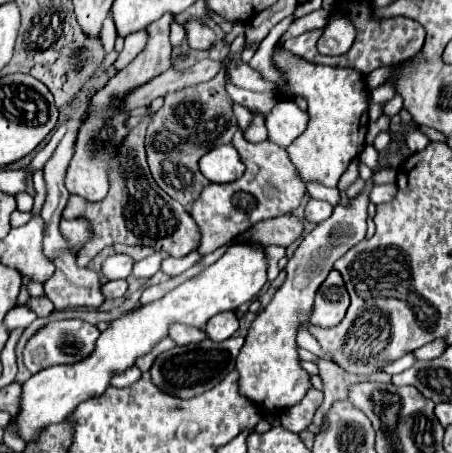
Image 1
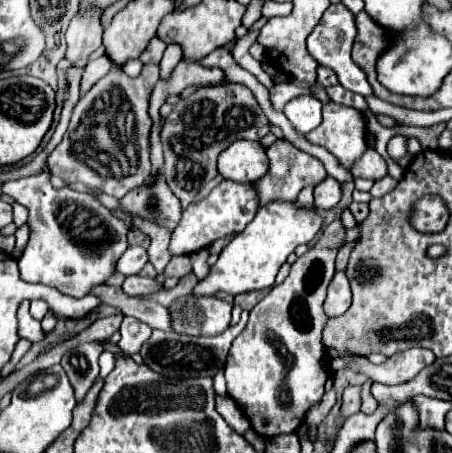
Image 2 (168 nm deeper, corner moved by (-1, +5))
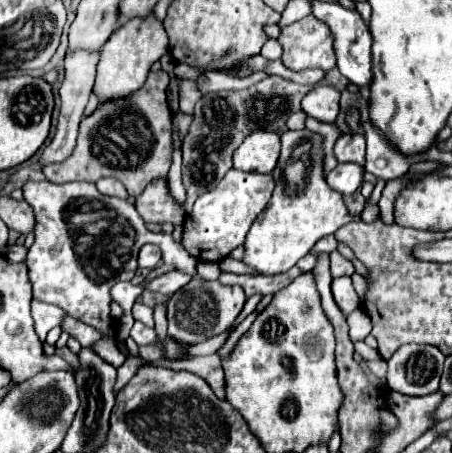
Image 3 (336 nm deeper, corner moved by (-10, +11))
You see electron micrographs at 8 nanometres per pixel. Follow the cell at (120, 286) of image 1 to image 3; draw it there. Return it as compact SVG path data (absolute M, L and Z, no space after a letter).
M172 271L172 273L166 273L166 275L158 277L158 279L154 279L152 283L148 283L148 289L172 295L172 293L176 293L178 289L182 289L190 281L192 281L192 275L182 273L182 271Z

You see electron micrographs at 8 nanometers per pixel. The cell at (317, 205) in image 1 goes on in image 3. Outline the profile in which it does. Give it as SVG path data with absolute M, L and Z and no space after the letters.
M338 163L326 175L326 181L334 191L342 195L352 195L364 183L364 167L358 163Z

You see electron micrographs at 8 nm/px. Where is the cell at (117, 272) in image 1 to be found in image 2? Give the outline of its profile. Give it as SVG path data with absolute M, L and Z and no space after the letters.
M127 247L117 261L117 271L123 275L135 275L147 263L147 251L143 247Z

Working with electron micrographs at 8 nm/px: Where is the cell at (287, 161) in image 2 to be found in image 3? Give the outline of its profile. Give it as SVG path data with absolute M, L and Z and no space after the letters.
M358 133L342 135L342 137L336 141L334 153L336 153L336 157L338 157L338 161L340 161L340 163L350 161L350 163L364 165L364 153L366 153L364 137L362 137L362 135L358 135Z

